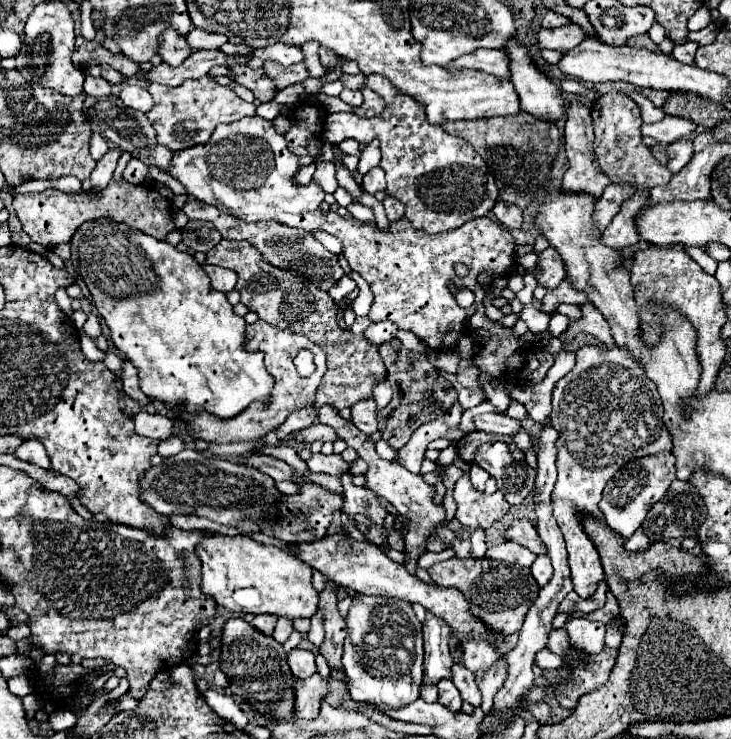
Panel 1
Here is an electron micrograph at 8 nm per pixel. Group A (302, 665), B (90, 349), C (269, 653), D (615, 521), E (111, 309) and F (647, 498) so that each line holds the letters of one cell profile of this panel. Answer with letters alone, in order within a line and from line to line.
A
B
C
D F
E

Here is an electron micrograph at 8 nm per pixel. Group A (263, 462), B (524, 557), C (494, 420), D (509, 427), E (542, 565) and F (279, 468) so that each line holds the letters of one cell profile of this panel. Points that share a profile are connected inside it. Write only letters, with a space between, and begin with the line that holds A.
A F
B
C D
E

